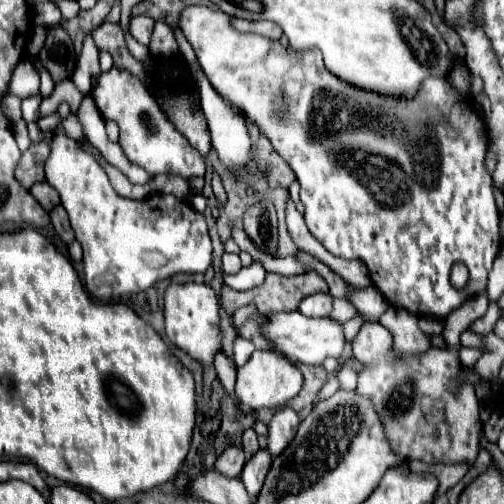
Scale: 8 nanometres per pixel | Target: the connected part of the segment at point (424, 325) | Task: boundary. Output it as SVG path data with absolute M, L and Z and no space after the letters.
M420 316L418 325L427 335L439 335L443 332L443 321L432 316Z

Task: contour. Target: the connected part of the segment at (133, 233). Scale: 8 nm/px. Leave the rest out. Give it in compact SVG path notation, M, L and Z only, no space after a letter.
M56 126L56 136L50 142L50 158L46 160L46 182L54 186L60 194L60 202L68 212L70 224L76 232L76 240L84 250L84 284L90 296L96 300L112 300L124 294L134 294L148 290L152 284L172 278L180 272L200 272L212 264L212 244L202 212L196 212L186 200L174 194L154 192L142 200L130 200L120 196L100 168L98 162L92 162L92 156L78 148L76 140L68 138L60 126Z

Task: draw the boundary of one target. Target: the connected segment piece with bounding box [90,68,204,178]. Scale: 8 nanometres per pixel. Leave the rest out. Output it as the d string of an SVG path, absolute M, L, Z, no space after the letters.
M112 68L110 72L102 72L96 80L96 84L90 90L92 98L98 104L98 110L102 116L112 116L120 128L120 146L124 150L124 156L128 160L132 160L134 164L146 168L152 176L156 174L176 174L182 178L190 178L190 176L204 176L204 158L202 154L190 146L190 142L176 130L176 126L170 122L170 118L164 114L164 110L160 108L160 104L156 102L156 98L150 94L150 90L130 72L126 70L118 70Z

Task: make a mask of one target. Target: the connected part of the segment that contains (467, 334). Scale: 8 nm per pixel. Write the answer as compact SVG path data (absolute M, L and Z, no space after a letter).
M466 328L462 334L460 334L460 344L461 346L466 346L466 348L482 348L484 344L484 336L472 332L470 328Z

